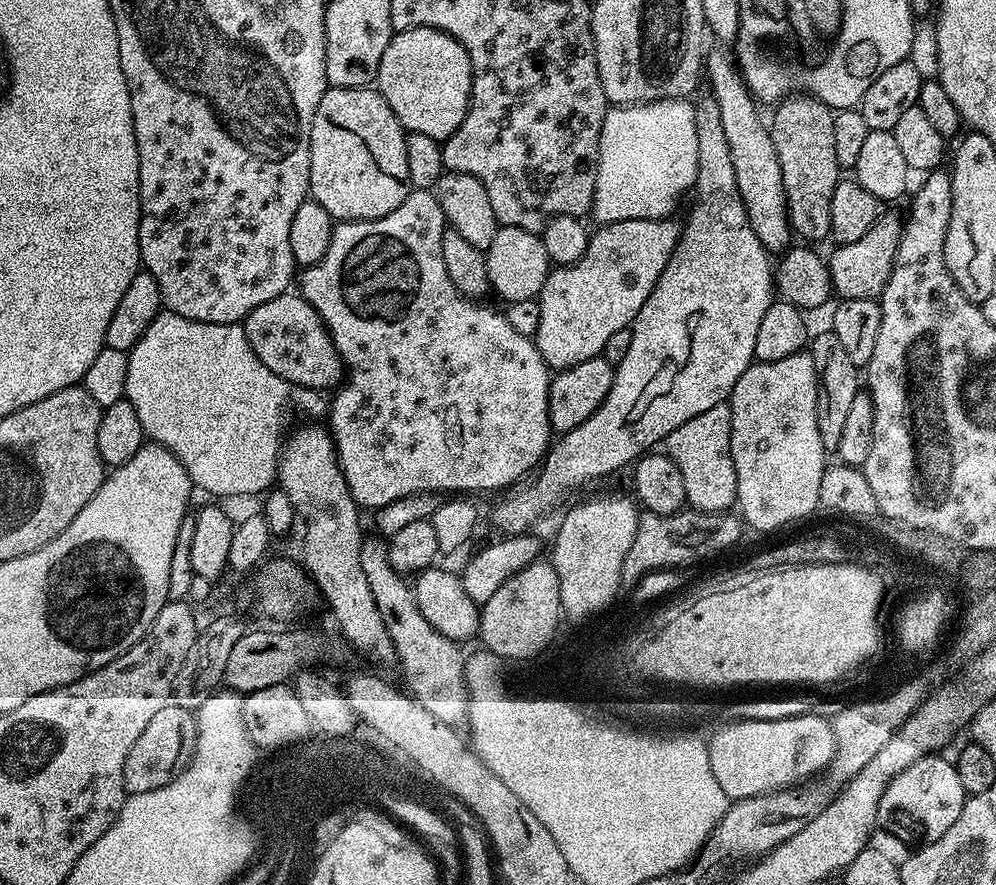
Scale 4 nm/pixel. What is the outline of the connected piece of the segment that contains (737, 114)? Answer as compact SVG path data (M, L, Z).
M716 46L712 52L707 53L703 71L706 73L706 82L712 86L711 95L718 102L718 111L722 114L722 130L726 130L726 142L730 142L730 162L734 162L734 178L736 189L746 206L746 218L750 222L750 230L758 234L758 242L770 254L783 254L788 251L794 240L792 223L788 220L788 195L782 186L782 166L778 166L778 150L774 150L772 133L769 125L760 117L757 101L754 99L748 87L744 85L744 77L733 60L723 47Z

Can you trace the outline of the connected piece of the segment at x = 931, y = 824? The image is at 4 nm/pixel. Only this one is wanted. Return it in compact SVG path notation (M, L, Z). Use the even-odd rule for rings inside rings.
M933 754L918 758L914 766L906 766L902 774L898 774L886 786L886 794L878 802L877 825L885 828L896 840L904 844L919 846L938 842L950 826L962 814L962 806L966 799L966 793L962 782L958 779L958 770L947 755Z

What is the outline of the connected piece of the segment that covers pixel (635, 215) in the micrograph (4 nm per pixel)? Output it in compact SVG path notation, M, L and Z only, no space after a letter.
M691 99L609 107L600 131L591 219L603 226L623 220L671 217L680 195L695 185L697 170L698 134Z

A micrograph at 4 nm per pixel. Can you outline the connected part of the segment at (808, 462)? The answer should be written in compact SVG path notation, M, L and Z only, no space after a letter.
M801 350L778 360L754 362L738 378L730 397L732 425L730 454L734 458L734 474L738 478L736 504L743 523L756 532L772 532L795 520L804 520L820 508L822 474L826 467L826 449L818 434L818 386L816 367L811 355Z

